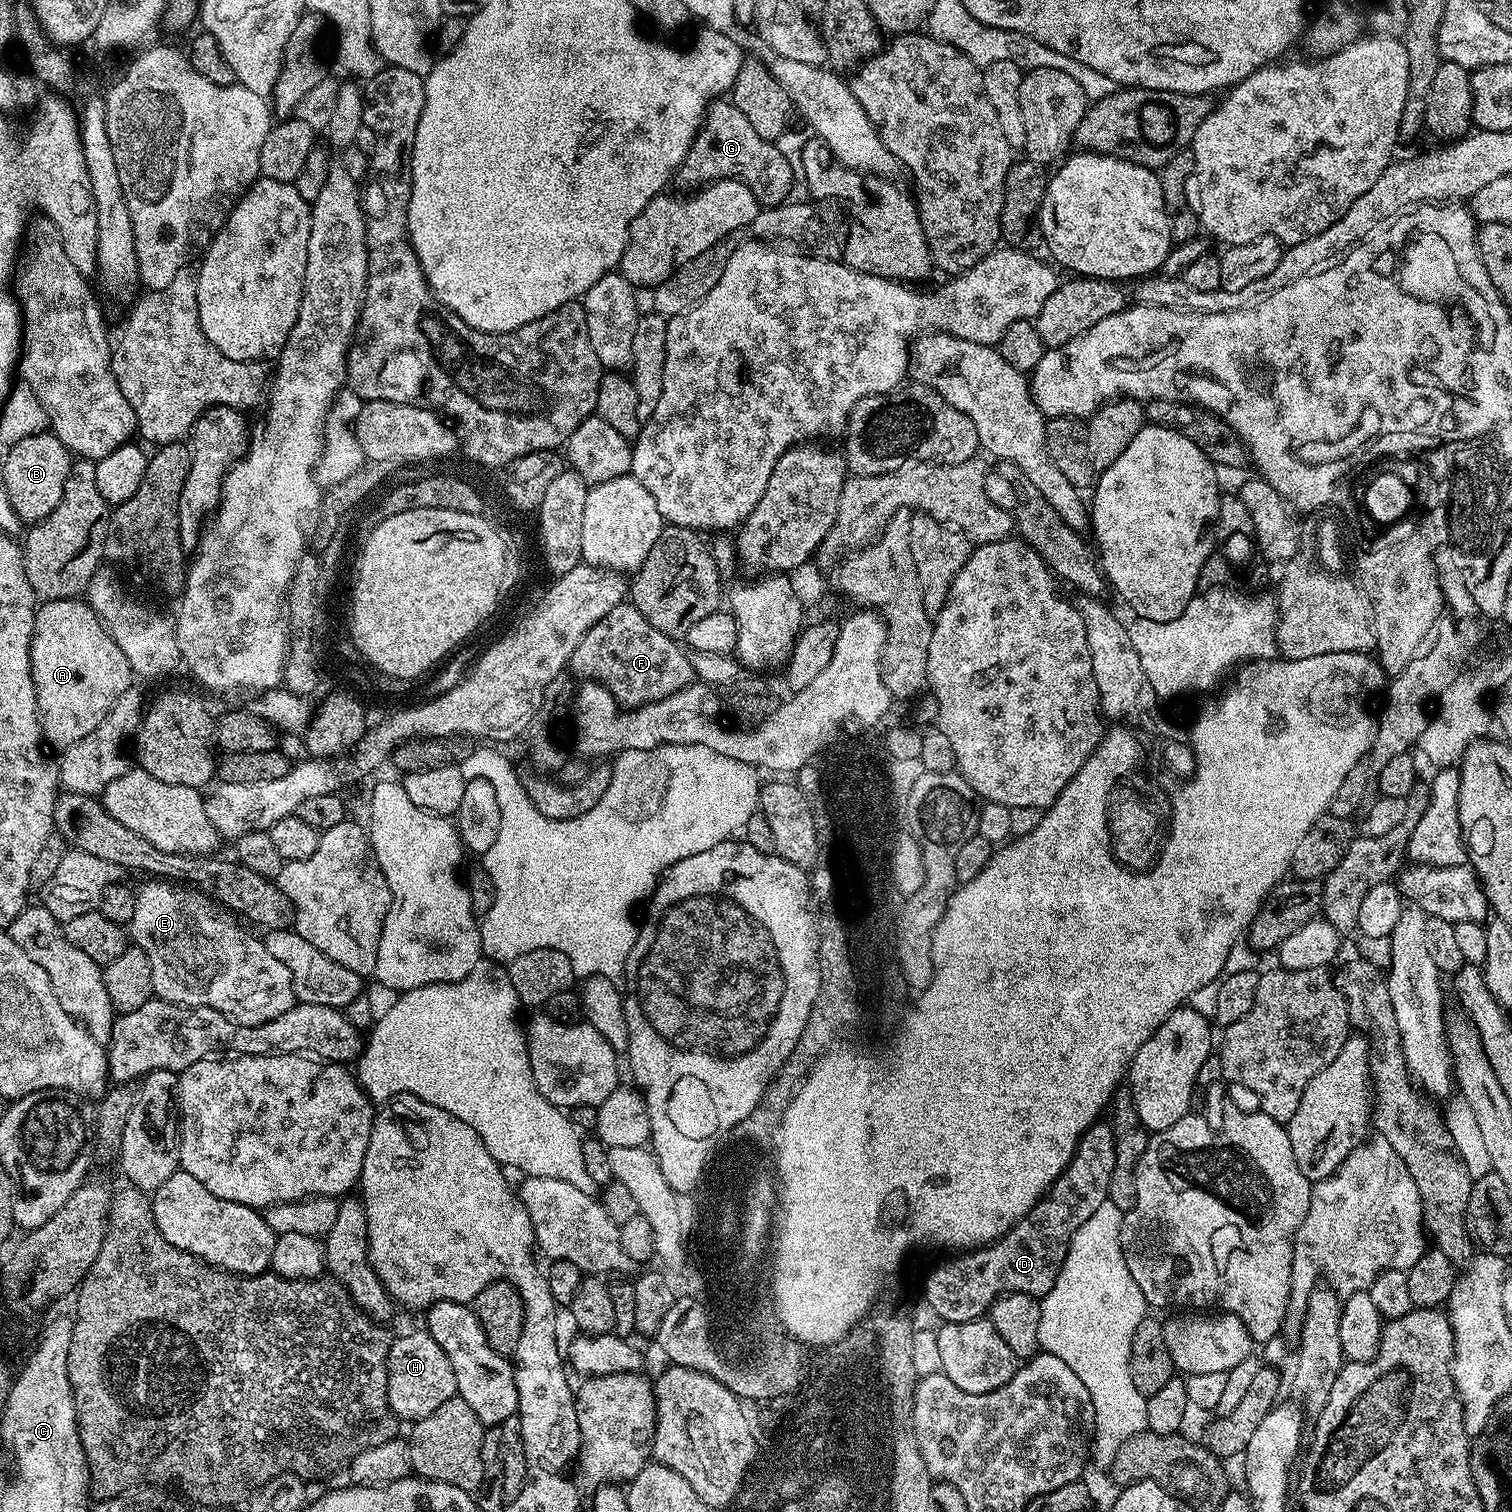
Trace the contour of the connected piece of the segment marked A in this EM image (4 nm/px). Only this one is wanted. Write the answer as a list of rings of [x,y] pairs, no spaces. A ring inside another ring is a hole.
[[[84,598],[45,600],[37,607],[30,666],[44,738],[56,750],[82,742],[110,714],[114,702],[134,684],[126,654],[118,650],[118,642],[114,642]]]

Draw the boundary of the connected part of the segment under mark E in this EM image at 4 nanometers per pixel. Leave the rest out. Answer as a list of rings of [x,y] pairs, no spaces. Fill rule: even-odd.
[[[163,878],[147,882],[134,892],[130,940],[150,958],[152,990],[159,999],[191,1008],[213,1008],[242,1026],[270,1022],[296,1005],[290,970],[266,950],[255,931],[247,932],[227,920],[199,891]]]

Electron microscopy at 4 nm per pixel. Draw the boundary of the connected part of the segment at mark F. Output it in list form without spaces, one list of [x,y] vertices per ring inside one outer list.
[[[630,602],[614,606],[606,618],[602,618],[578,642],[574,654],[568,660],[567,671],[577,681],[595,680],[604,684],[610,694],[625,709],[640,708],[644,704],[653,704],[687,684],[693,683],[694,675],[687,651],[679,648],[673,637],[654,630],[646,618]]]

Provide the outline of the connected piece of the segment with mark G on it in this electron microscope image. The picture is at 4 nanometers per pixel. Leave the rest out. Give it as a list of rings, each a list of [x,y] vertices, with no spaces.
[[[717,98],[708,105],[698,134],[686,158],[676,169],[674,184],[680,187],[677,189],[688,190],[693,186],[710,184],[714,180],[740,180],[750,186],[761,206],[783,205],[792,192],[792,164],[776,147],[773,141],[755,132],[746,114],[742,114],[742,110],[738,110],[735,104]]]

